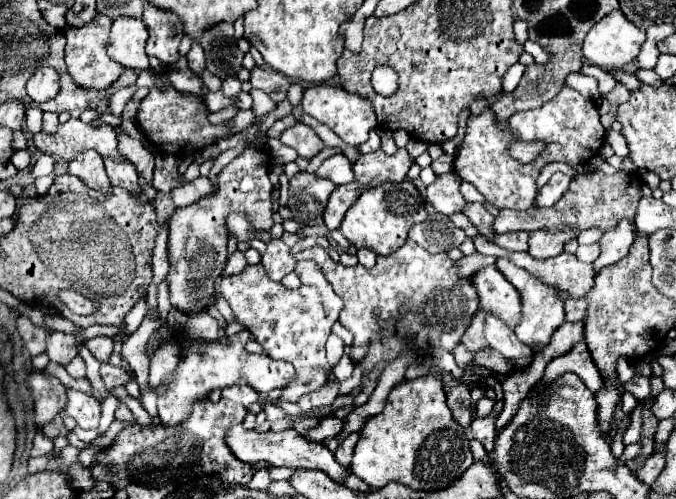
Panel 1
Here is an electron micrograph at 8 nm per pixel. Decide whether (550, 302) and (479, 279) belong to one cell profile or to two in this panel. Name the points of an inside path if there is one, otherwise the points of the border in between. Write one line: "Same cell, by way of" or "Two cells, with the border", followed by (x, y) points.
Two cells, with the border (494, 265), (506, 277), (506, 280), (518, 290), (523, 302), (521, 320), (520, 323), (517, 323), (515, 331)

